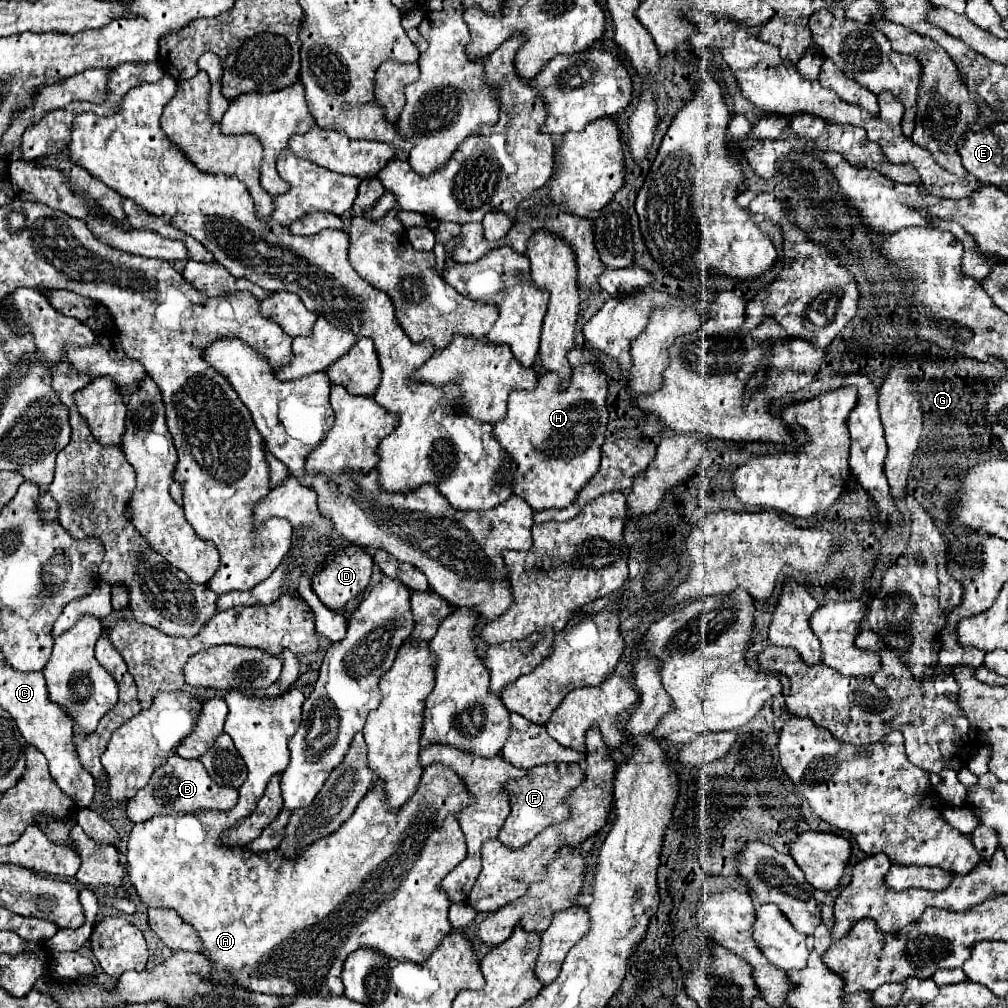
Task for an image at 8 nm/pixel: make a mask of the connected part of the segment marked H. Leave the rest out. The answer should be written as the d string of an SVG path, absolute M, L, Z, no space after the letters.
M573 348L569 362L573 364L573 382L565 392L557 388L557 376L543 374L533 390L513 390L509 394L509 412L507 416L493 424L493 434L501 448L505 450L509 462L501 468L499 478L505 484L511 484L513 494L527 500L533 510L547 510L547 508L567 508L575 502L581 488L591 482L591 478L599 470L599 448L605 438L607 426L607 378L599 370L595 356L589 350Z

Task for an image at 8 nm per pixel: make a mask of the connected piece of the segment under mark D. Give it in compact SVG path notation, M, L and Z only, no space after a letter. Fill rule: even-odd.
M349 546L349 548L343 548L343 550L337 550L335 558L331 558L325 568L313 576L313 582L311 582L311 588L313 592L319 596L319 600L333 612L343 612L345 604L353 598L357 598L367 586L369 586L369 580L371 580L371 572L373 572L373 558L363 550L363 548L357 548L357 546Z

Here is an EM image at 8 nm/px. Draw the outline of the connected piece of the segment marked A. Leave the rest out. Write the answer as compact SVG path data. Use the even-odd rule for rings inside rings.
M293 688L271 702L269 698L249 698L233 690L225 696L225 702L229 706L225 732L233 738L249 770L245 784L239 788L239 802L229 812L173 812L167 816L153 816L133 826L125 850L125 868L141 900L147 906L171 908L193 926L201 940L201 954L213 964L209 974L211 982L241 986L249 992L271 996L341 996L341 968L347 956L357 948L371 948L393 960L425 962L451 930L447 920L451 904L437 884L445 872L451 872L459 860L465 858L465 838L461 836L461 828L457 828L457 820L453 820L457 808L465 804L461 780L447 768L441 768L441 764L433 764L433 768L423 770L417 792L397 812L389 812L381 792L371 788L353 816L333 832L329 840L317 840L305 856L291 862L275 852L253 854L243 848L221 848L221 844L217 844L219 834L241 816L249 816L263 796L267 782L287 768L287 740L301 724L301 704L305 696Z

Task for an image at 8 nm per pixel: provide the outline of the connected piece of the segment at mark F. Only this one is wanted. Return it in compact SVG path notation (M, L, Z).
M543 764L533 766L525 770L523 778L513 778L509 784L505 784L505 790L509 792L509 806L511 812L499 830L499 840L509 848L519 848L533 840L541 830L545 830L551 824L557 824L561 820L569 818L569 810L565 806L565 796L581 782L583 770L579 764Z

